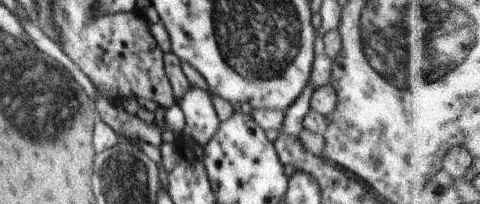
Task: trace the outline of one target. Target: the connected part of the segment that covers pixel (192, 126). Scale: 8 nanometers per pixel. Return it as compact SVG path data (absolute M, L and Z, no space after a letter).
M191 85L191 88L175 103L184 114L185 128L202 147L215 136L221 121L215 112L207 91Z

